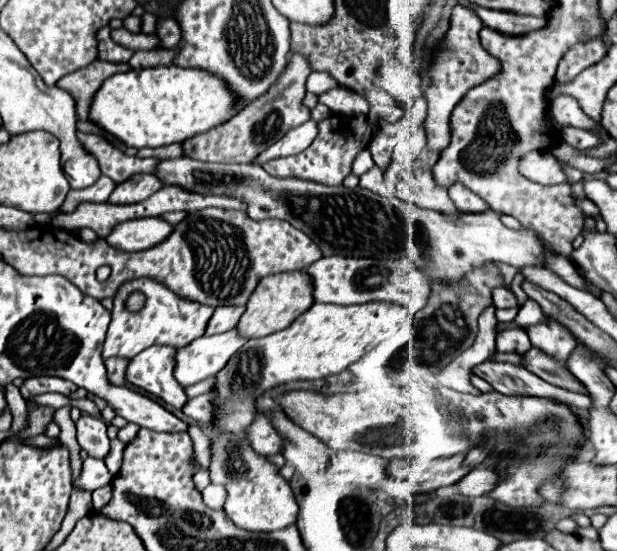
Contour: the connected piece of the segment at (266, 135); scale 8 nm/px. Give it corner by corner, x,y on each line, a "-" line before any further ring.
292,54
292,60
288,62
284,76
280,76
280,80
264,96
252,100
252,104
240,110
240,114
236,114
226,124
184,140
184,156
204,162
252,162
260,152
264,152
264,148
278,142
290,128
310,120
310,110
302,104
306,94
304,84
310,72
312,70
308,60
302,54

